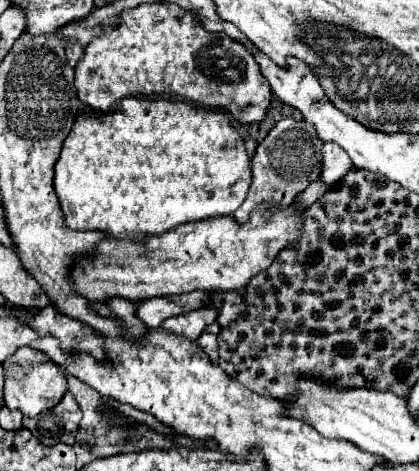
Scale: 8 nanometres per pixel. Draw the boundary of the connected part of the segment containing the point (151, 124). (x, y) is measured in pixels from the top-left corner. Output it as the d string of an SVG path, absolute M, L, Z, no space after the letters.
M123 98L113 106L109 112L101 116L89 116L89 118L79 118L75 126L71 128L67 140L63 142L59 160L55 162L55 190L65 214L65 224L69 228L81 230L81 228L93 228L93 230L105 230L113 234L115 238L123 240L137 240L139 236L159 236L165 234L181 224L187 222L199 222L207 218L217 218L217 216L229 216L233 214L241 202L245 200L245 194L249 190L249 178L251 178L251 160L245 154L243 138L237 134L237 130L231 126L229 116L221 110L211 110L211 108L199 108L189 102L171 102L171 100L139 100L139 98Z

